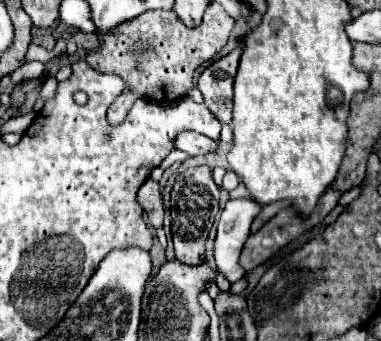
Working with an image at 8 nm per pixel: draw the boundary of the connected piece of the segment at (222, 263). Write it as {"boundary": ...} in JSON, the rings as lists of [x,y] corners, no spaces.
{"boundary":[[[246,197],[230,199],[222,211],[218,235],[214,241],[214,257],[218,271],[230,283],[236,283],[246,275],[246,271],[238,263],[238,257],[244,247],[244,241],[250,235],[250,225],[254,217],[260,213],[260,209],[260,203],[252,201],[252,197]]]}

